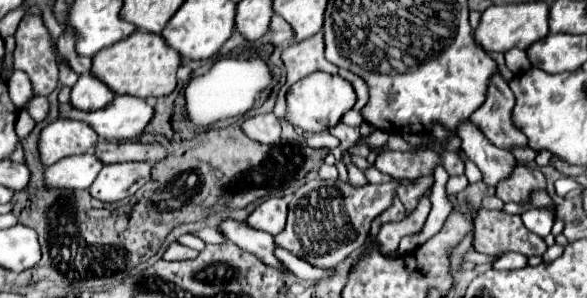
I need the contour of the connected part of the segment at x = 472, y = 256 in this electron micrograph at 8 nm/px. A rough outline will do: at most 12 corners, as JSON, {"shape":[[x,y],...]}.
{"shape":[[469,251],[464,262],[475,264],[494,263],[494,256]]}

